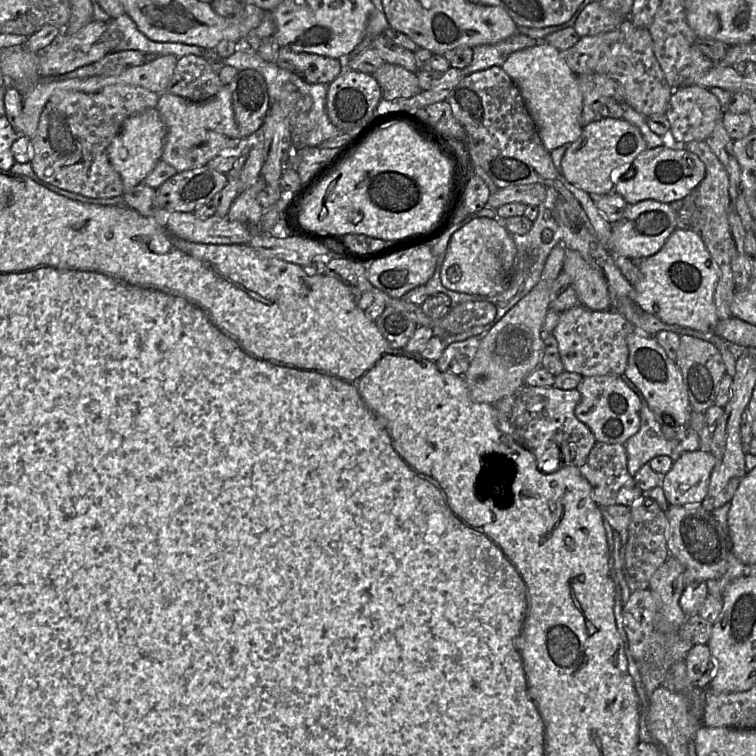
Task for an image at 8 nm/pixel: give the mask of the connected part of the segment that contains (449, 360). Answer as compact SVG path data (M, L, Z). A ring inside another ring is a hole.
M472 336L463 341L447 345L436 365L441 372L463 376L473 361L480 345L481 337Z

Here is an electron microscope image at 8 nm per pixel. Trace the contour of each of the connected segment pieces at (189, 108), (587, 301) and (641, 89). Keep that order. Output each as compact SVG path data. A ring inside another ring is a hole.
M226 86L211 99L203 102L192 102L165 91L159 95L159 101L156 108L167 129L161 160L173 166L177 172L206 166L217 155L234 152L242 145L242 136L235 122L232 107L232 93Z
M565 249L562 271L570 276L580 305L592 311L611 308L608 283L603 273L592 268L579 253Z
M630 18L622 20L612 31L580 37L573 47L560 52L577 75L606 74L616 80L623 88L625 103L638 113L648 116L666 112L674 89L654 54L649 30L635 26Z

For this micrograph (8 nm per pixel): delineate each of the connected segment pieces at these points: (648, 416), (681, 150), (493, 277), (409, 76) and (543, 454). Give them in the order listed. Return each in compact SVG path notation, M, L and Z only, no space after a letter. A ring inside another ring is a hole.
M621 376L625 384L636 394L641 402L640 407L640 428L625 443L627 453L627 468L629 474L634 477L637 471L649 461L657 456L669 456L673 463L685 452L693 452L700 449L699 435L688 425L667 425L663 422L662 417L649 408L638 388L626 377Z
M675 141L668 145L646 149L632 163L632 170L626 172L614 186L614 193L621 195L628 205L634 205L643 200L656 200L670 204L684 199L705 177L705 165L697 155Z
M475 218L452 235L441 267L441 283L456 292L498 295L509 286L516 254L517 248L504 226L491 218Z
M385 62L372 75L387 101L410 98L420 92L417 75L400 65Z
M523 385L494 405L496 423L501 432L534 455L542 473L551 474L566 466L579 468L596 443L590 429L575 416L580 400L581 394L576 388L561 390L553 386Z

